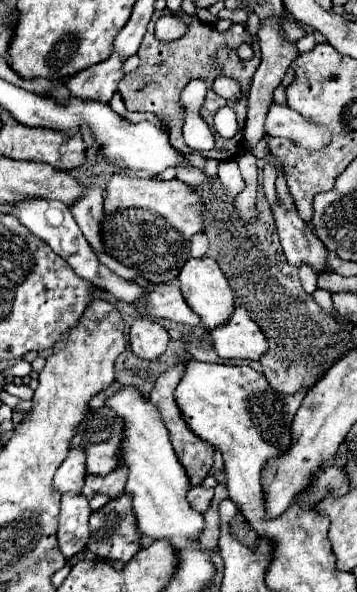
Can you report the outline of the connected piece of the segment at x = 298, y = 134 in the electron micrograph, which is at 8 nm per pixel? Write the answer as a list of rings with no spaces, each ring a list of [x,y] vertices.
[[[270,103],[266,113],[266,135],[268,137],[286,137],[306,149],[322,149],[330,141],[330,133],[326,127],[314,125],[300,117],[286,105]]]

